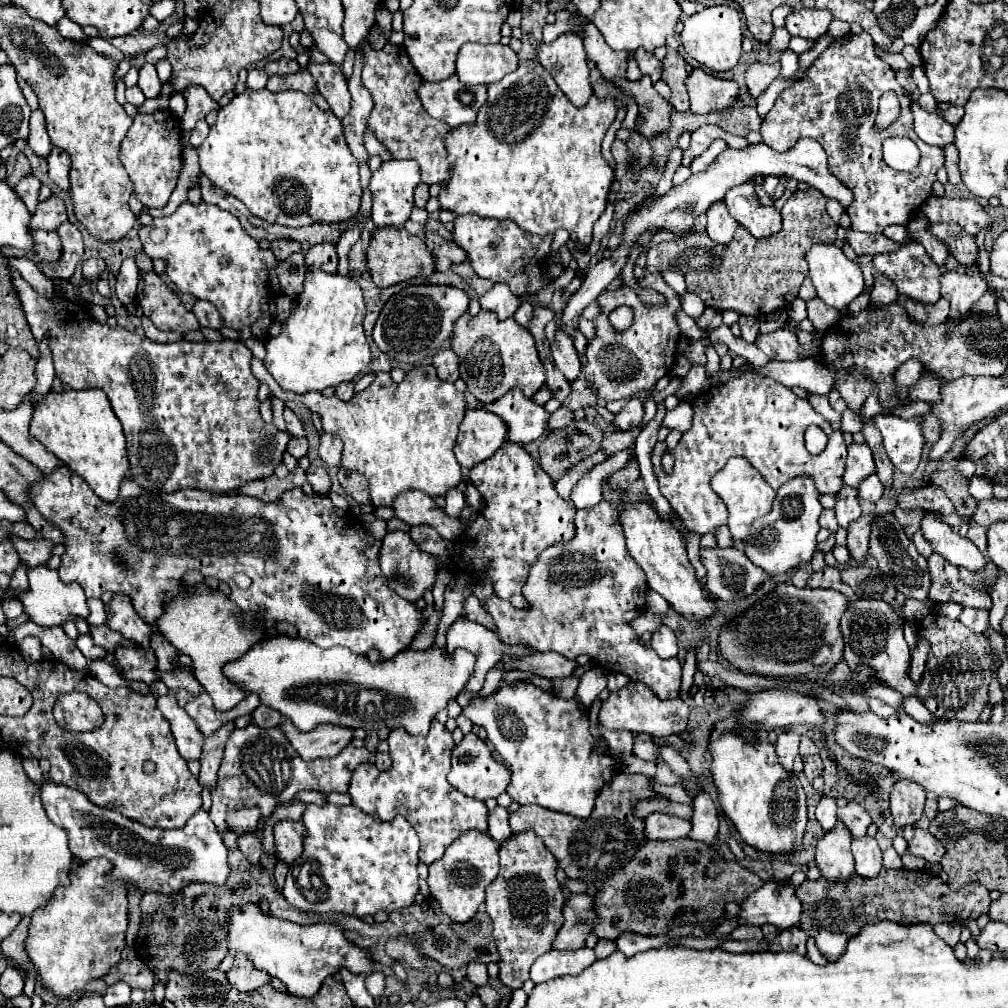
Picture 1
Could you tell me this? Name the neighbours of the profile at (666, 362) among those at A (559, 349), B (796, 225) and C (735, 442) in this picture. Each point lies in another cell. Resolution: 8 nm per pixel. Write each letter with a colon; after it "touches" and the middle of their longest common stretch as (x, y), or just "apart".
A: touches (581, 364)
B: touches (653, 272)
C: apart

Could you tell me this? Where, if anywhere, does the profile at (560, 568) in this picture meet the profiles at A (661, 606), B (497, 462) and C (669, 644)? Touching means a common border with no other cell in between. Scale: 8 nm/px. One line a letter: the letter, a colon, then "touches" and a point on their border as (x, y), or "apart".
A: touches (646, 600)
B: touches (529, 569)
C: touches (659, 655)

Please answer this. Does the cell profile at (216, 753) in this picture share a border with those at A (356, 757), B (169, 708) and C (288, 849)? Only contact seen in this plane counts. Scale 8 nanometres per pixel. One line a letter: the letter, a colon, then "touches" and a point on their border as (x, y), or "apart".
A: touches (220, 762)
B: touches (201, 748)
C: apart

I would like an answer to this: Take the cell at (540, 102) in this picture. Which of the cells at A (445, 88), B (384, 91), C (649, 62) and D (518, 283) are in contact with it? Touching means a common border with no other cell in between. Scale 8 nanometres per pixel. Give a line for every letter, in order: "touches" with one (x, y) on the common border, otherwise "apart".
A: touches (477, 112)
B: touches (448, 175)
C: apart
D: touches (508, 219)

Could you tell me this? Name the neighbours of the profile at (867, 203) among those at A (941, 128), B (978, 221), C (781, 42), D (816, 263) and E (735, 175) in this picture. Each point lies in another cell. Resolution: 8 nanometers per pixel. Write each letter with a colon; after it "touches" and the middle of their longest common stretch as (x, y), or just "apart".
A: touches (917, 134)
B: touches (923, 201)
C: apart
D: apart
E: touches (826, 161)

